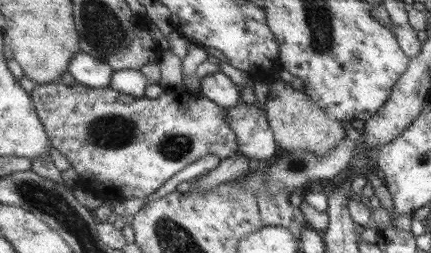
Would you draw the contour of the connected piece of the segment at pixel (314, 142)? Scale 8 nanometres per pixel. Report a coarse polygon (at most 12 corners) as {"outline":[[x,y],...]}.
{"outline":[[275,80],[266,107],[281,151],[324,157],[348,137],[305,91]]}

